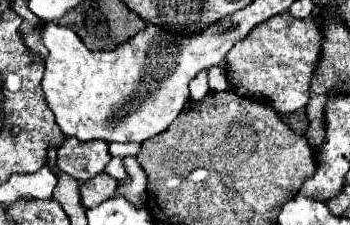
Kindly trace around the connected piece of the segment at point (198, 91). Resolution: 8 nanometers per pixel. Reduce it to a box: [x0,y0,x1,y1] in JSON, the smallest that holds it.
[190,70,210,100]

